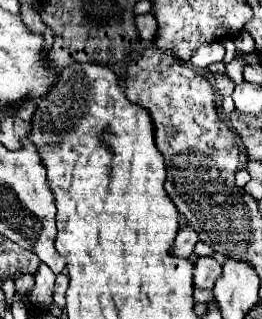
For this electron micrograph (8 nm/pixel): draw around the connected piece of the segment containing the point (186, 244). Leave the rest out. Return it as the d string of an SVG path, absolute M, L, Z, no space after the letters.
M186 225L184 229L178 231L176 239L174 239L174 245L172 245L172 255L174 257L184 257L184 259L190 259L190 255L194 253L194 245L198 243L198 233Z

